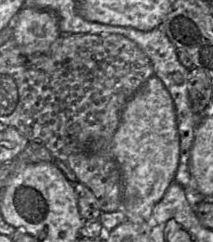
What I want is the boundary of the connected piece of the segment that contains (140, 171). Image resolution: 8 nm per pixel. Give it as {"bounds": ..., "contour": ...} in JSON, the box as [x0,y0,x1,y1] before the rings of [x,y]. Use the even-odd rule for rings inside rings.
{"bounds":[112,77,180,221],"contour":[[[150,77],[126,103],[113,136],[112,154],[121,172],[126,220],[148,221],[153,207],[174,181],[180,154],[175,106],[158,77]]]}

